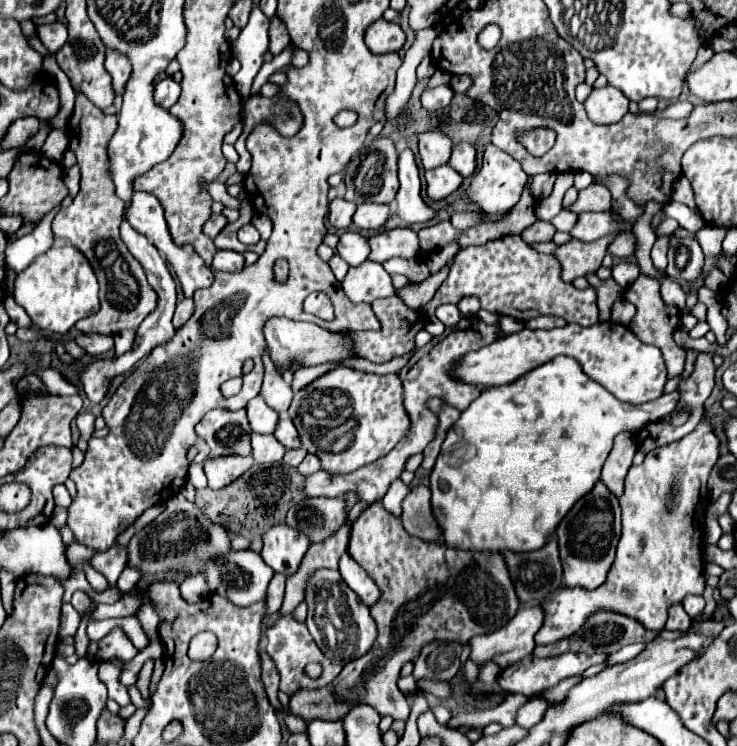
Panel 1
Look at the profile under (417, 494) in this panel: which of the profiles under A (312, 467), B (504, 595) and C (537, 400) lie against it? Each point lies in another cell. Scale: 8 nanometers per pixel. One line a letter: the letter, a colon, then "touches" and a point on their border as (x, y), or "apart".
A: apart
B: touches (416, 535)
C: touches (432, 514)

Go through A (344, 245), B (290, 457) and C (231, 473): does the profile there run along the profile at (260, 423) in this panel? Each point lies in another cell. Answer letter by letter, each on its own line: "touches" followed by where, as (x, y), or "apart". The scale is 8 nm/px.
A: apart
B: apart
C: apart

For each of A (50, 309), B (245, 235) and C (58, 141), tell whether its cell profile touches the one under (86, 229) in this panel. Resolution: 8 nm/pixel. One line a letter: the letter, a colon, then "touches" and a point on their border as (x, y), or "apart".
A: touches (94, 274)
B: apart
C: touches (67, 137)

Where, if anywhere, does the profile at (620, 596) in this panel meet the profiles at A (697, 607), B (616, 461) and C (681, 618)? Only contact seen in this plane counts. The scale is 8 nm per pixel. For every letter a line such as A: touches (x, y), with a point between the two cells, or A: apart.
A: touches (690, 594)
B: touches (624, 480)
C: touches (668, 611)

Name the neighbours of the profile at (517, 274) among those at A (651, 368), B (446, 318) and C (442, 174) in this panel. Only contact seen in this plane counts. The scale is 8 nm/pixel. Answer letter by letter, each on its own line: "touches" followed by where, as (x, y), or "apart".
A: touches (581, 324)
B: touches (444, 304)
C: apart

